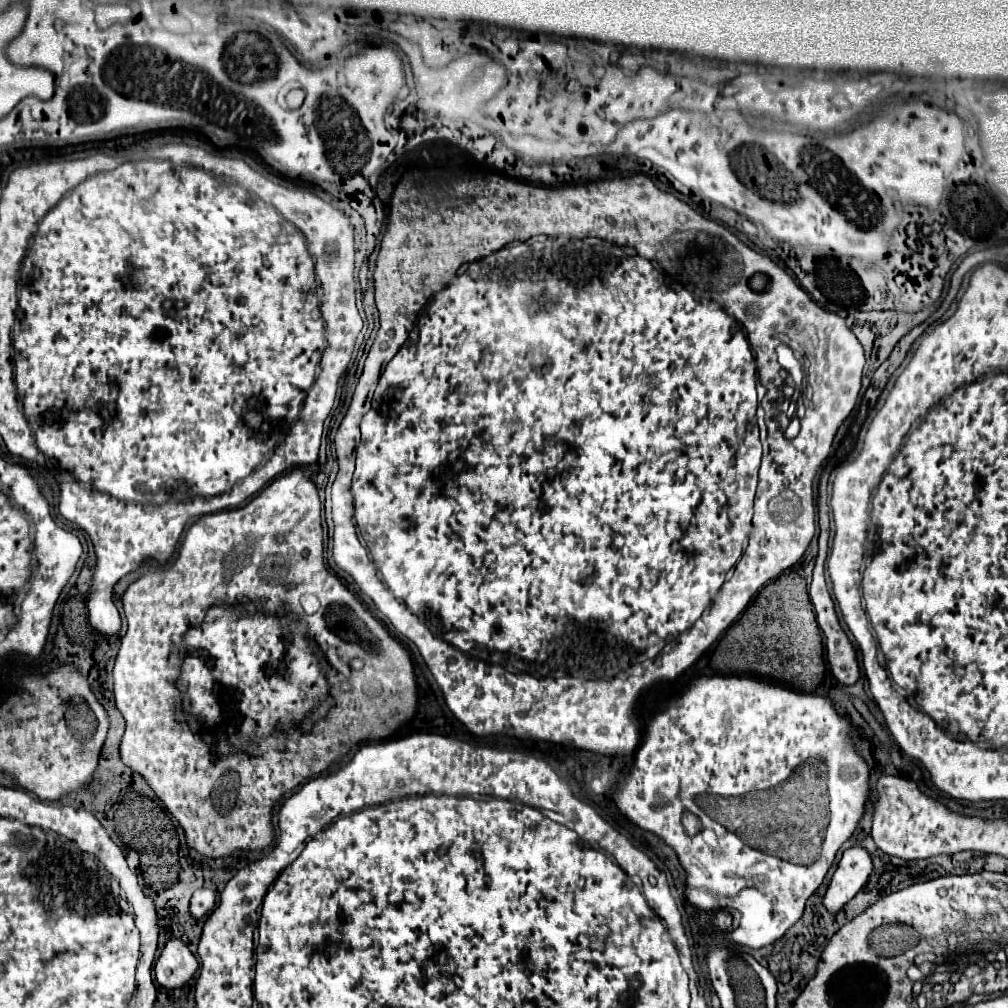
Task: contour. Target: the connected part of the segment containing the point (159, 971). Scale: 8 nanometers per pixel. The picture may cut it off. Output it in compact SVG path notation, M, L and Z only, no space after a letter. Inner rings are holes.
M169 938L155 960L155 978L163 988L181 988L197 972L199 962L179 938Z

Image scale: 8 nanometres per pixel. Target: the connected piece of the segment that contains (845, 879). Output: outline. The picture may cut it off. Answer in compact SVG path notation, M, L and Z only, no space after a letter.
M861 844L847 848L843 852L843 858L839 860L839 866L831 878L831 884L823 900L827 910L837 912L839 908L843 908L865 886L871 872L873 872L871 854Z

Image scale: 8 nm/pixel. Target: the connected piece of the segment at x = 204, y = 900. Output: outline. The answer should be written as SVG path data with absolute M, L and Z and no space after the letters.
M209 888L195 890L195 892L193 892L193 898L191 898L191 914L193 914L195 918L201 918L201 916L205 916L211 908L215 908L215 892L209 890Z

